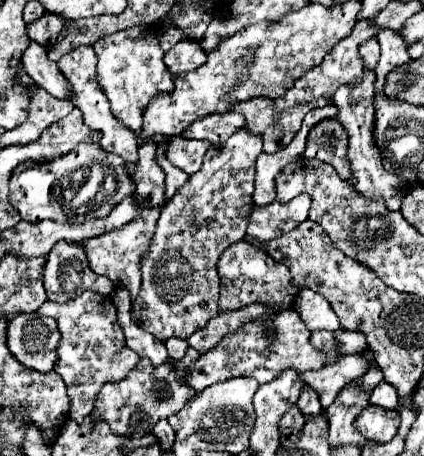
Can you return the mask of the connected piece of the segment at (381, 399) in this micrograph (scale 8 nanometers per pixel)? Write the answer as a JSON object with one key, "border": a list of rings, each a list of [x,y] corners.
{"border":[[[382,381],[382,385],[378,385],[378,389],[374,389],[374,393],[370,395],[370,403],[386,409],[394,409],[398,407],[398,391],[394,389],[394,385]]]}

